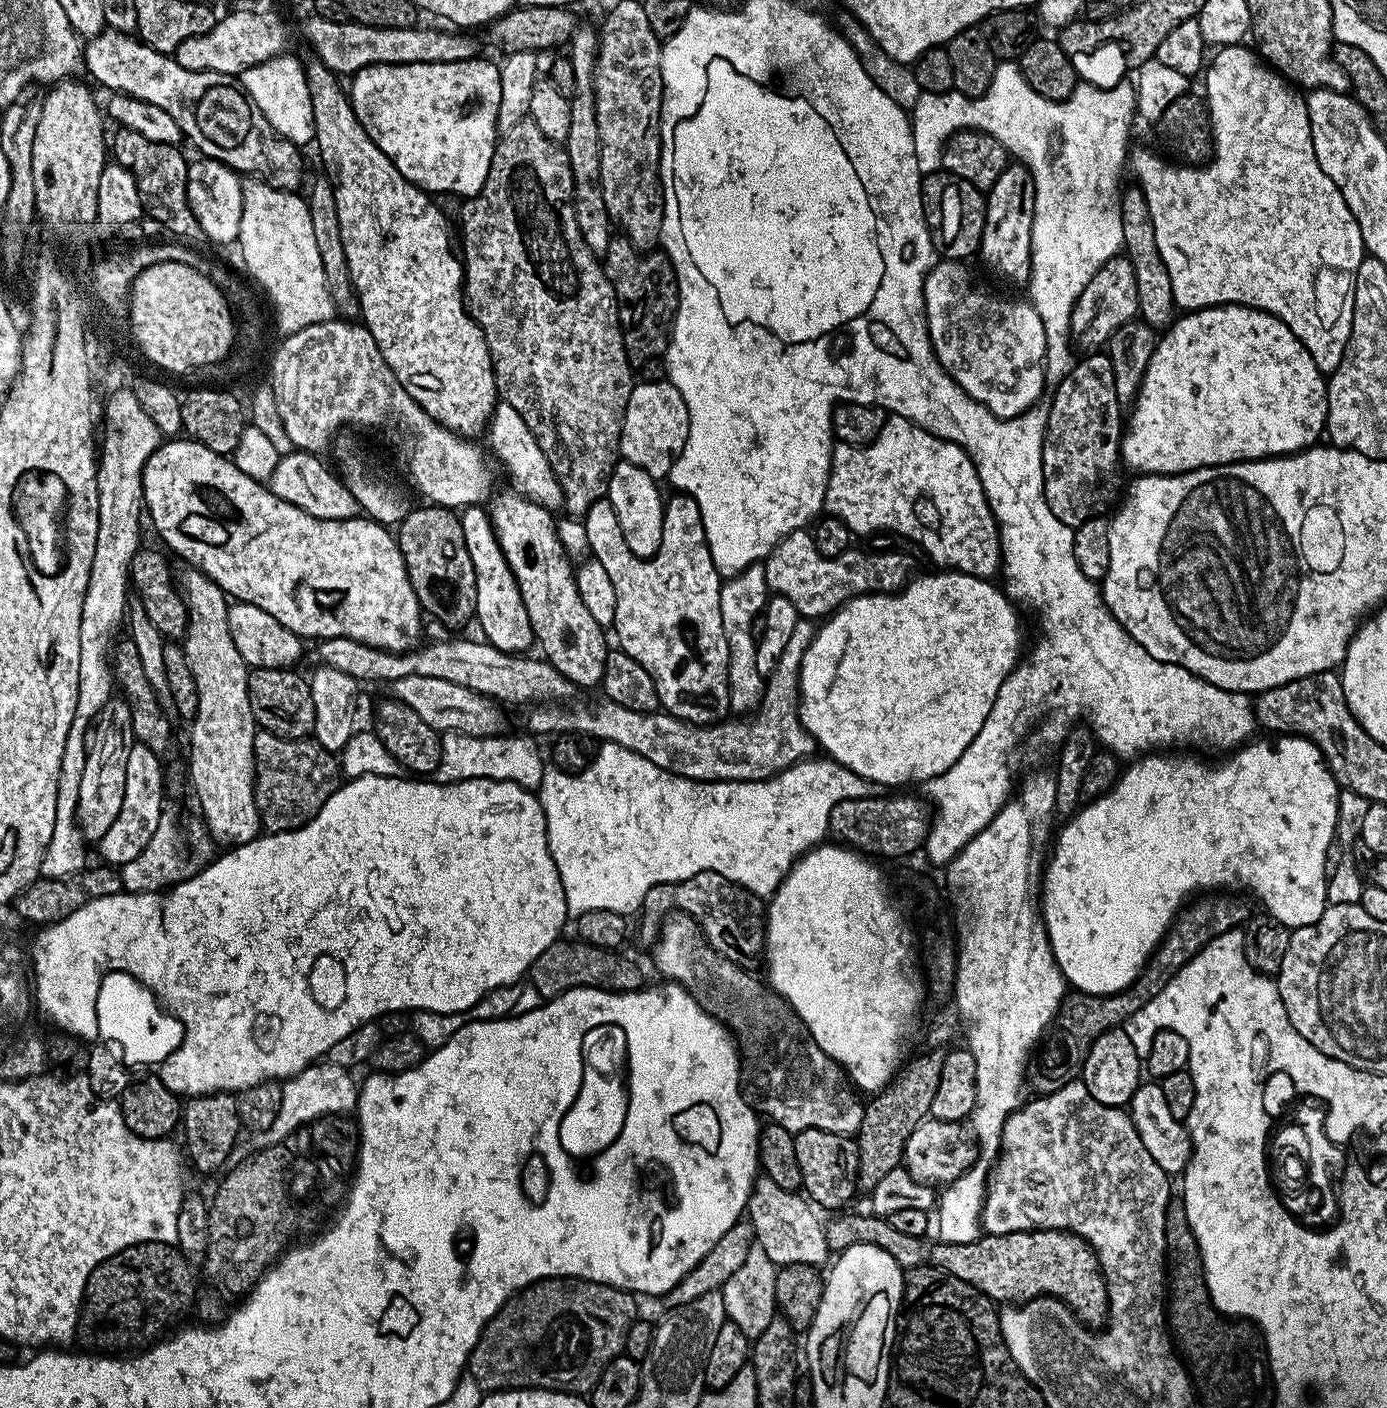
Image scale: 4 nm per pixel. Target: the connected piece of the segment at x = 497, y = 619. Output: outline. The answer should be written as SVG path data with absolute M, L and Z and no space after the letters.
M469 506L459 513L459 517L462 534L466 538L466 550L470 550L470 562L474 562L476 575L475 623L480 623L480 628L484 631L483 639L498 650L513 654L527 653L527 648L534 644L530 618L526 614L516 576L496 540L491 515L483 507Z

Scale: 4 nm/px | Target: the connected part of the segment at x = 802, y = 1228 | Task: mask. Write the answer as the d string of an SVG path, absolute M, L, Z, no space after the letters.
M764 1174L752 1185L746 1216L756 1232L755 1243L762 1250L766 1250L770 1262L774 1262L777 1266L785 1264L824 1266L829 1263L830 1249L826 1242L824 1224L816 1217L815 1211L817 1212L817 1209L799 1191L784 1190Z

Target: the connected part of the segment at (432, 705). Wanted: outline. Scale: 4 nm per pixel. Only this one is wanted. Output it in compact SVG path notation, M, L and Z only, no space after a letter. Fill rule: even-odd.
M410 674L406 678L391 681L391 695L401 700L426 726L438 734L464 732L467 736L499 736L505 731L504 712L499 703L481 692L458 686L458 682L446 682L446 678L426 678L422 674Z

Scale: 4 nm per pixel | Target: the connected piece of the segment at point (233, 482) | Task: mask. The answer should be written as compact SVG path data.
M191 438L169 439L162 443L145 462L142 500L146 505L146 512L148 506L148 512L152 515L152 524L156 527L157 534L168 543L167 551L169 553L177 552L182 559L189 560L193 569L199 570L211 578L233 601L253 604L258 606L258 610L266 610L266 614L274 614L274 618L278 618L278 622L282 622L282 626L286 626L286 630L290 630L294 635L301 638L316 636L317 641L349 636L366 646L374 646L387 652L410 652L421 643L420 616L422 617L422 609L410 586L410 578L400 553L397 537L393 533L391 536L388 533L391 531L383 523L375 524L372 520L364 520L365 518L354 520L314 518L310 514L298 510L298 506L275 496L271 487L242 474L242 470L238 470L238 466L229 457L220 456L214 450L202 446L197 440Z

